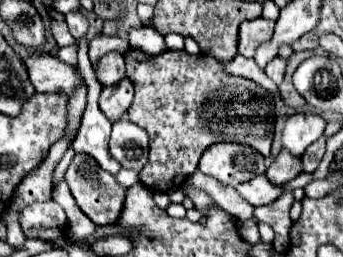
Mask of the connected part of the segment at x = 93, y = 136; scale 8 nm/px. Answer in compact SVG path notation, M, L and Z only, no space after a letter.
M79 41L79 71L87 83L87 109L81 119L81 127L75 135L73 149L77 153L87 153L99 161L99 165L109 171L111 175L117 175L121 171L119 163L109 153L109 133L111 133L111 121L103 117L103 111L97 107L97 99L101 93L101 85L95 81L95 73L91 69L91 61L87 57L87 41Z

